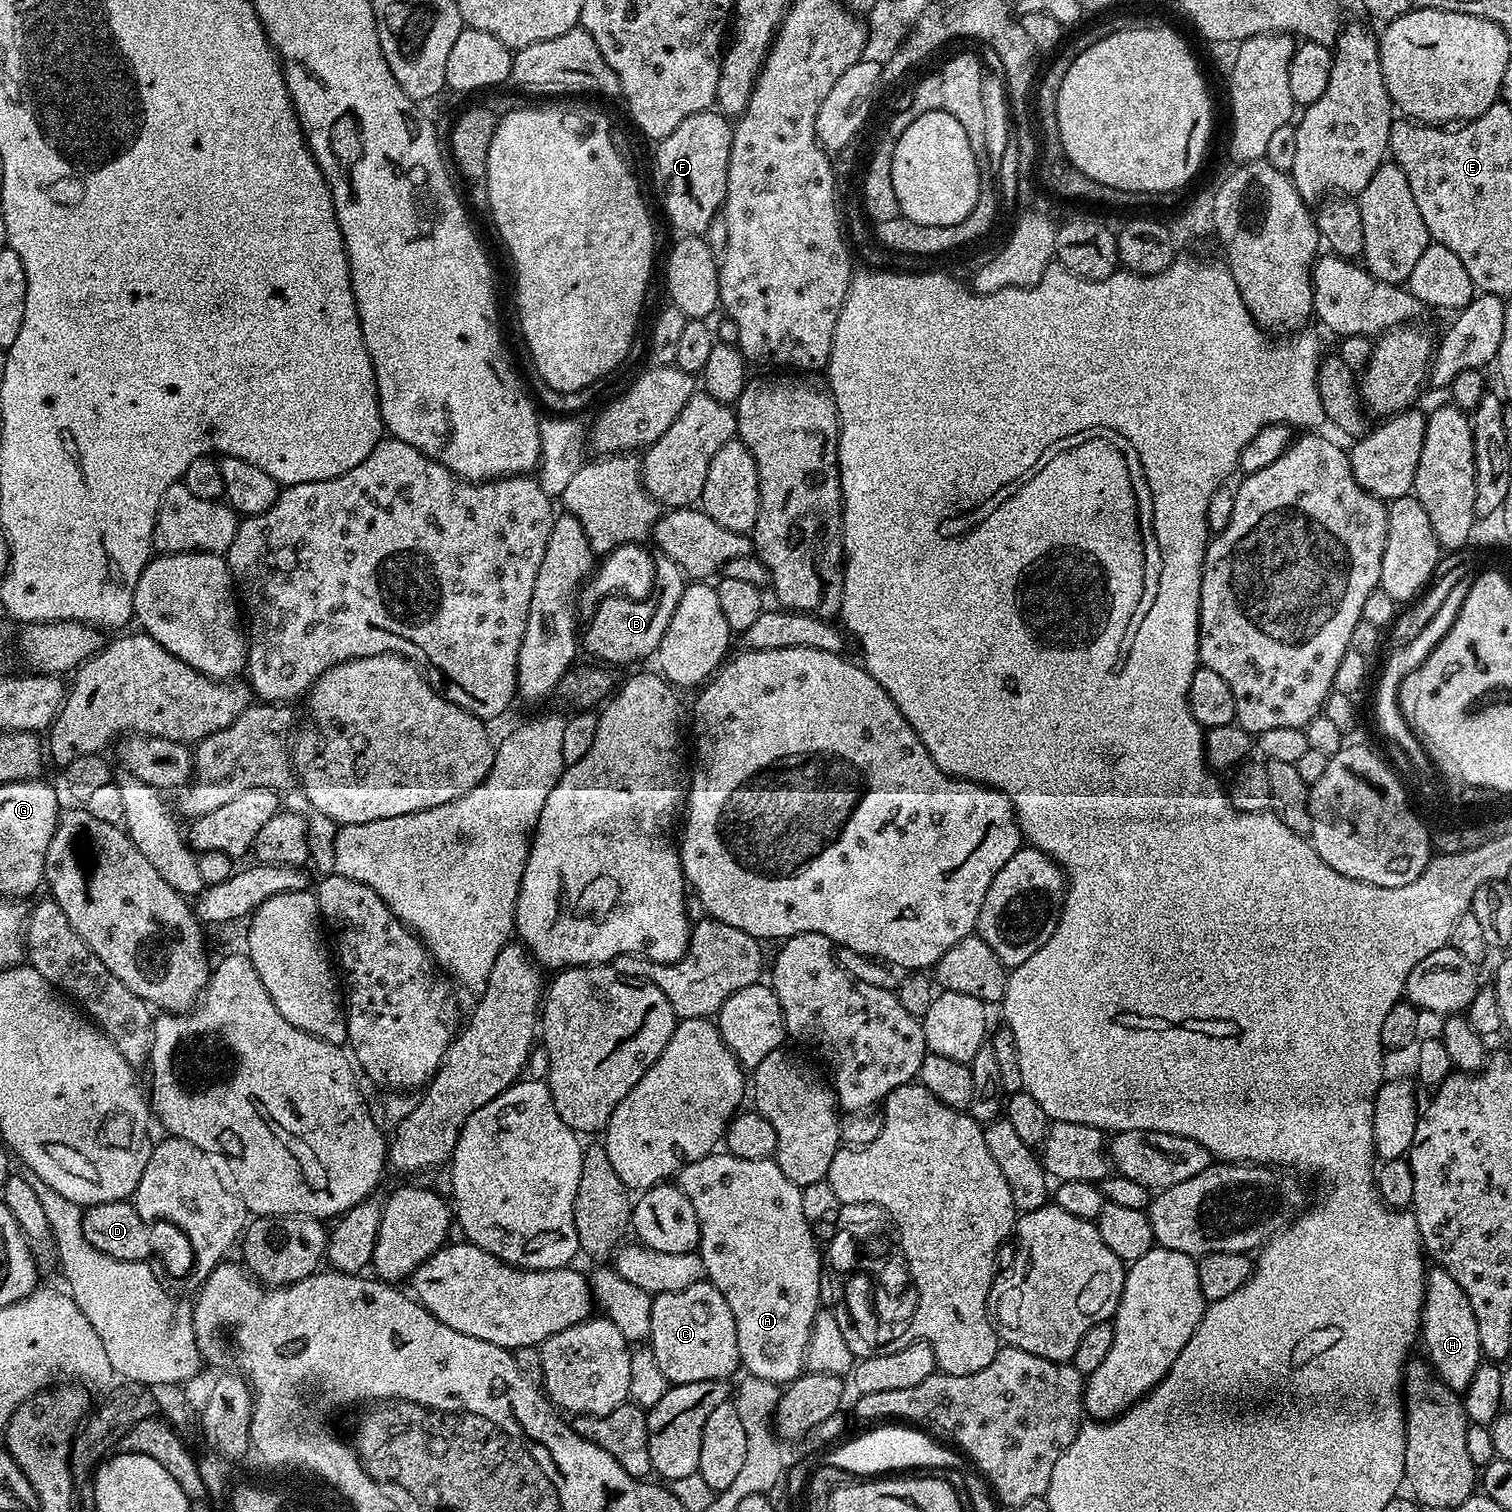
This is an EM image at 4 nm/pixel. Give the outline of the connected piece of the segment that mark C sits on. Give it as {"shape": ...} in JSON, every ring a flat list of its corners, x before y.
{"shape":[[711,1282,686,1286,686,1290,653,1296,650,1330,652,1331,651,1350,669,1385,707,1380,727,1381,728,1376,734,1375,736,1368,738,1372,741,1367,734,1314,730,1314,730,1306,726,1306,726,1298,722,1298,722,1294]]}

